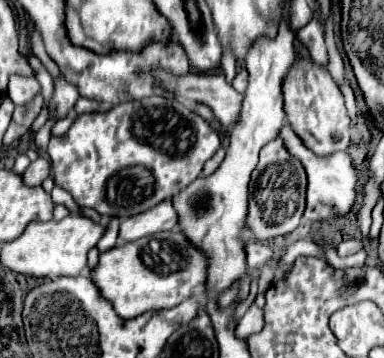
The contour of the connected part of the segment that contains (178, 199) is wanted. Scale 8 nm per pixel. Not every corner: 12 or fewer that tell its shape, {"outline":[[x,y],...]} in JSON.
{"outline":[[294,33],[258,39],[226,159],[172,197],[208,255],[210,299],[250,289],[240,229],[260,149],[284,123]]}

